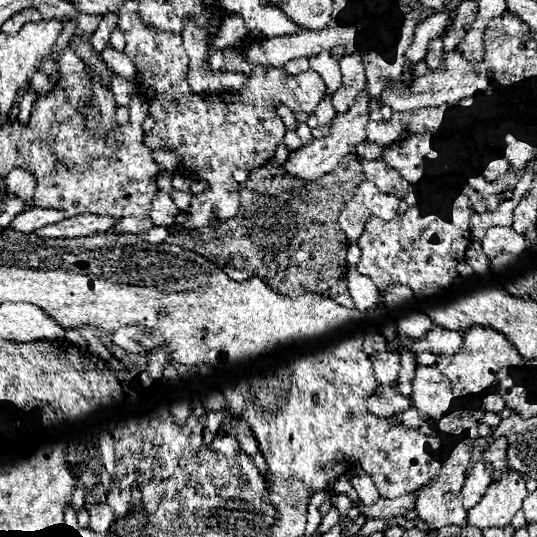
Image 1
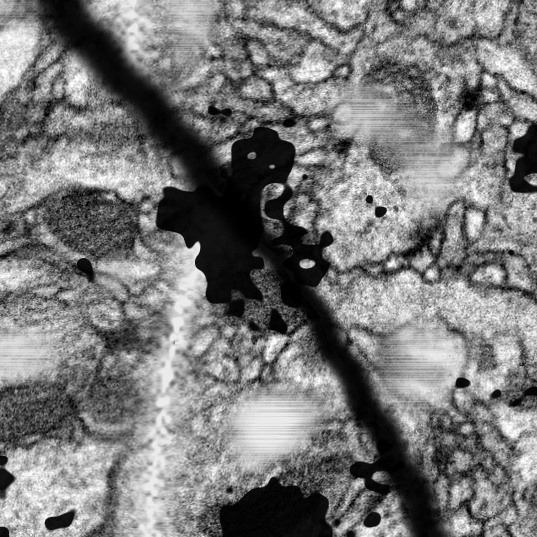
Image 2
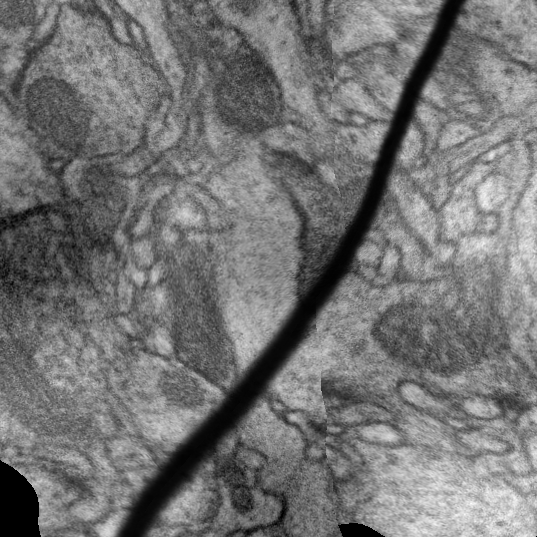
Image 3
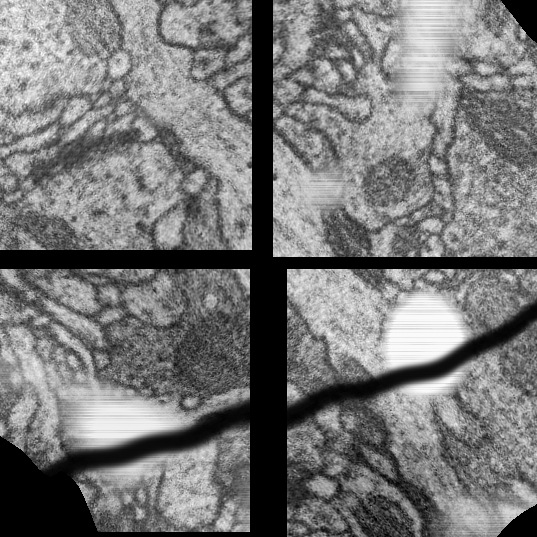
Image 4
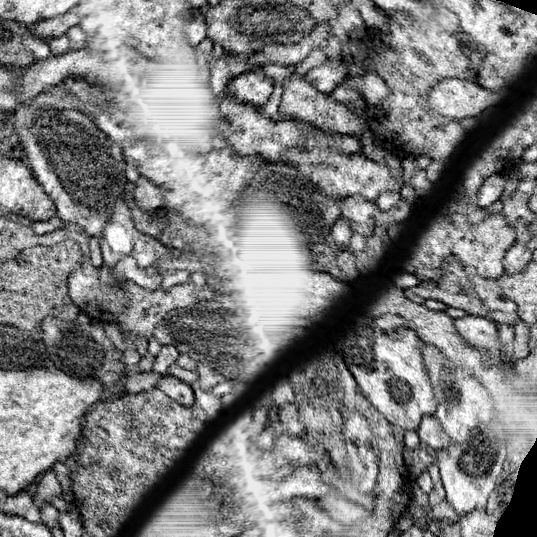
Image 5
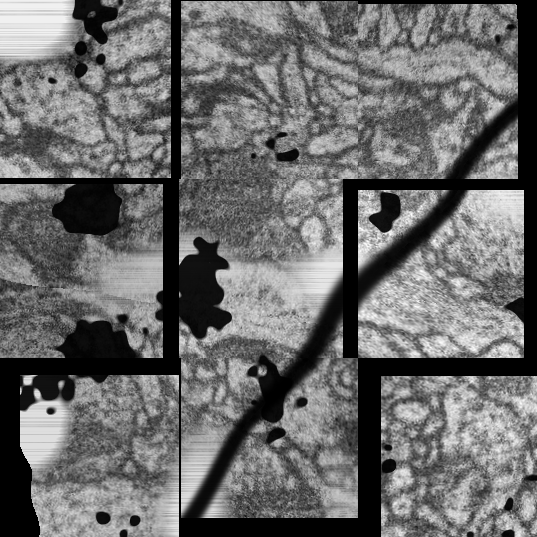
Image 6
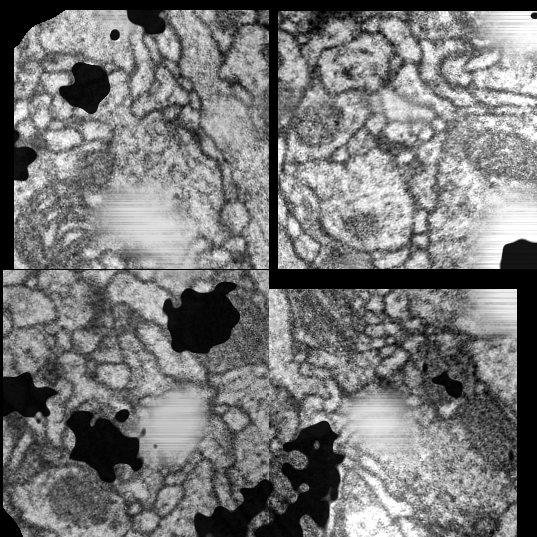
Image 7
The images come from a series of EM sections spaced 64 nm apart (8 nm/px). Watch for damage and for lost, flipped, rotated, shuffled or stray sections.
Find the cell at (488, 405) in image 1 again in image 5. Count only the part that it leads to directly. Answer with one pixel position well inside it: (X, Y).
(432, 432)

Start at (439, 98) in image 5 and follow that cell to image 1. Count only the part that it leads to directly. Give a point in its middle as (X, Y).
(209, 134)

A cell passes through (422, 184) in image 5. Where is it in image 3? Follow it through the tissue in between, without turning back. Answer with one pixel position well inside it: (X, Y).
(428, 270)

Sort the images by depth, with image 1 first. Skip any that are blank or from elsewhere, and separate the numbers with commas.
1, 4, 6, 3, 2, 7, 5

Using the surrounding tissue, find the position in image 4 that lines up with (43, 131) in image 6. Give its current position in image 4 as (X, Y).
(226, 471)

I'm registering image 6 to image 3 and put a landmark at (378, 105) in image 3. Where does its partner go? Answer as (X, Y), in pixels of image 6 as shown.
(151, 129)

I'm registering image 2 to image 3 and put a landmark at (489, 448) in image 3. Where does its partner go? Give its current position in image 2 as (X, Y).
(501, 147)

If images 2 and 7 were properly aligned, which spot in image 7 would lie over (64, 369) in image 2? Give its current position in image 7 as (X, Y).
(443, 425)

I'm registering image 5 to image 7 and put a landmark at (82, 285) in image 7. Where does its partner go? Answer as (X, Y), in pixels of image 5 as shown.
(418, 148)

